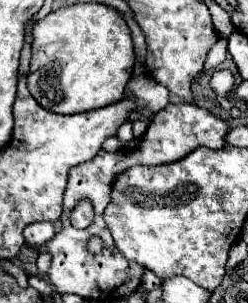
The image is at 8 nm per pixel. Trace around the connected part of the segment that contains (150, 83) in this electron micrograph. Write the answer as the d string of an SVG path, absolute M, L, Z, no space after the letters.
M140 76L140 78L132 78L128 82L128 90L140 98L142 102L148 102L146 104L146 110L148 110L148 118L154 118L158 114L158 110L166 108L168 104L168 88L154 82L150 76Z

